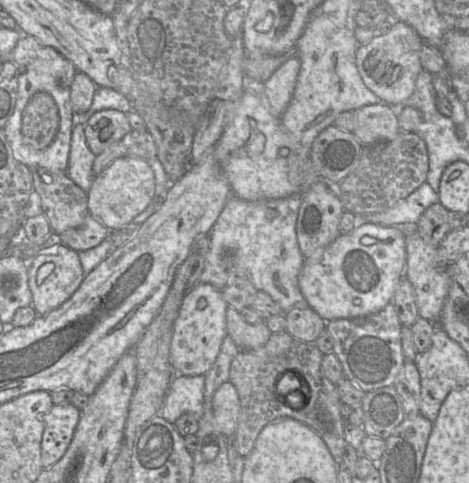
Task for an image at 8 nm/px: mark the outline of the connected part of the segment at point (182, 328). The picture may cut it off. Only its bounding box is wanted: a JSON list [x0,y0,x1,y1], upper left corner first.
[169,283,227,375]

